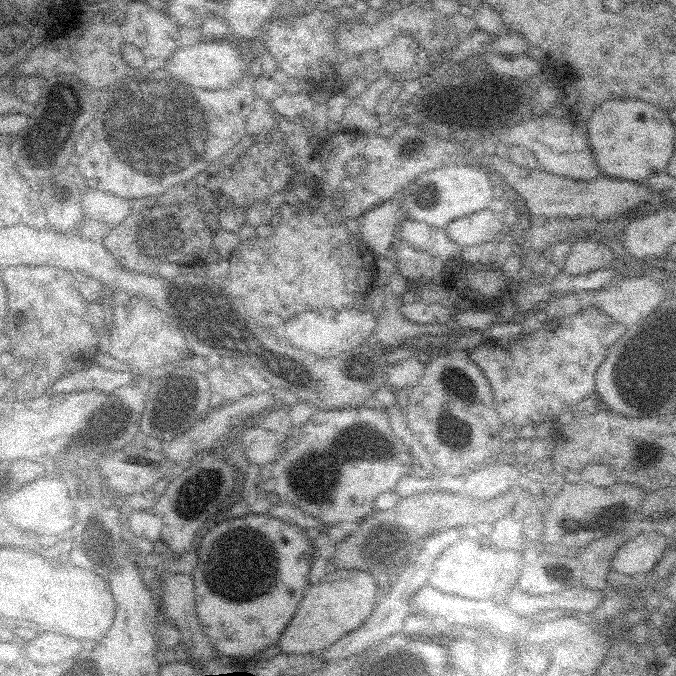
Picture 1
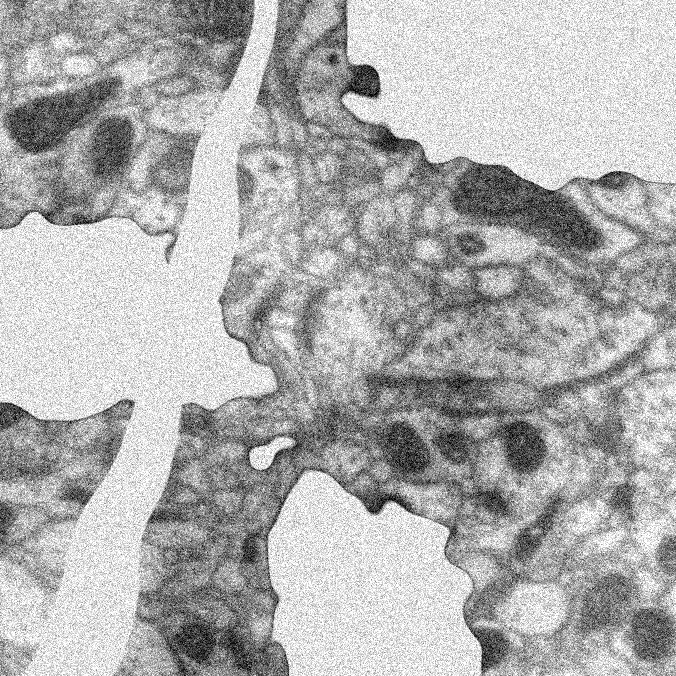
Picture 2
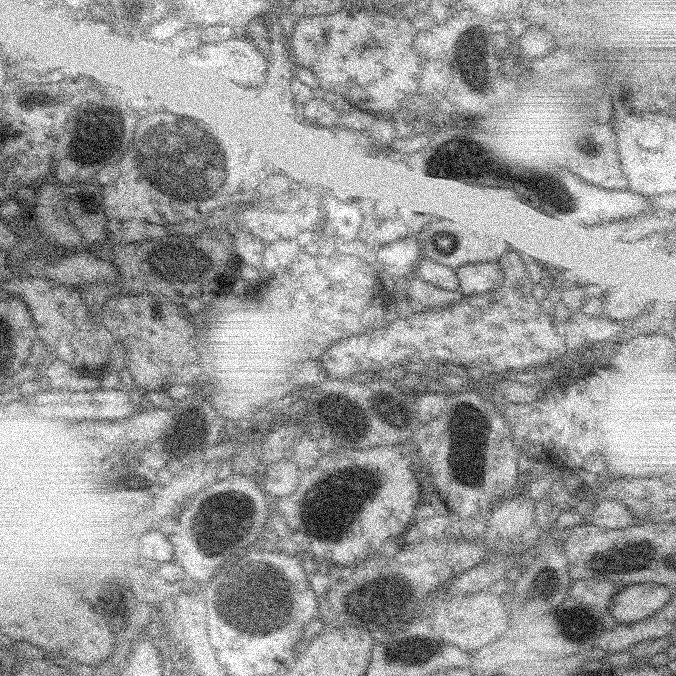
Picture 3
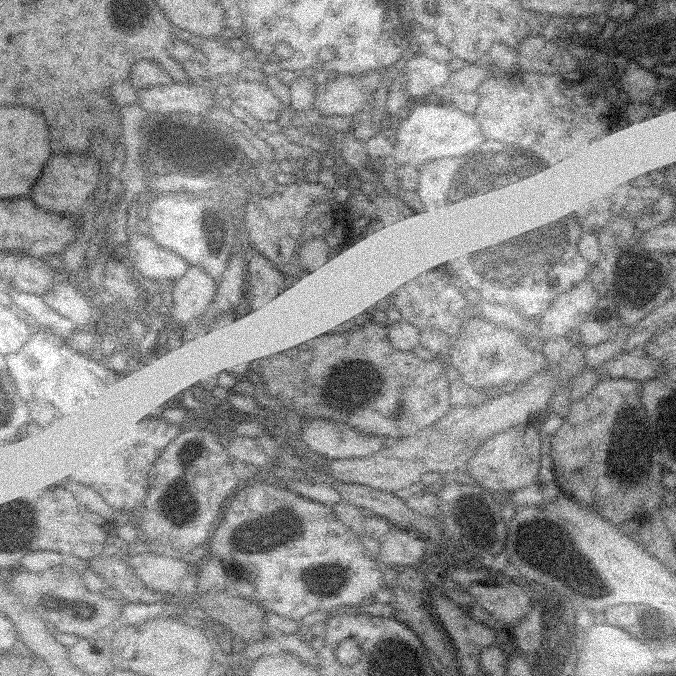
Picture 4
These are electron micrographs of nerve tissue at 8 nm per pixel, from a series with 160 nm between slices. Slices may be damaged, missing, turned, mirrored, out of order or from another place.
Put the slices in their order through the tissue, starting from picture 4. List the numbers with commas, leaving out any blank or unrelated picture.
4, 1, 3, 2

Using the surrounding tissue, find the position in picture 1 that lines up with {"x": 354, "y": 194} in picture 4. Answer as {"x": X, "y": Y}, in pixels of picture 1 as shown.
{"x": 300, "y": 137}

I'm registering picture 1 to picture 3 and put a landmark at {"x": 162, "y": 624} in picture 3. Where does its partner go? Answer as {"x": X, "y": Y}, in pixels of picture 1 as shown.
{"x": 146, "y": 594}

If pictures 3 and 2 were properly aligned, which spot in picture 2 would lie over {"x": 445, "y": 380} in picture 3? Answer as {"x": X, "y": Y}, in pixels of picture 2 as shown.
{"x": 494, "y": 398}

